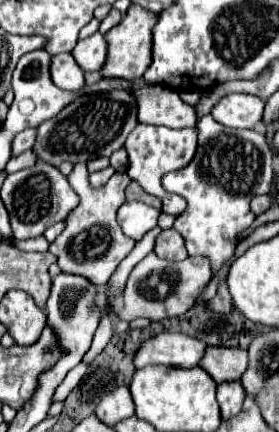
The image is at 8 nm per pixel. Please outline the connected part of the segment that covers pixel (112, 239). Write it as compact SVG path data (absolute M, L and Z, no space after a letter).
M76 163L72 173L68 175L68 183L78 193L80 203L70 213L70 217L66 217L64 231L56 237L54 243L50 243L50 253L56 255L56 259L58 259L56 263L62 269L62 273L80 275L80 277L86 277L88 281L92 281L94 285L104 285L112 277L112 273L116 271L120 261L134 247L134 241L122 233L122 229L116 221L116 211L126 201L124 189L130 183L130 177L124 171L114 173L108 181L108 185L94 189L86 181L86 163Z

